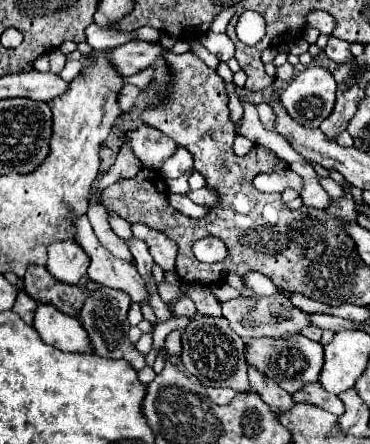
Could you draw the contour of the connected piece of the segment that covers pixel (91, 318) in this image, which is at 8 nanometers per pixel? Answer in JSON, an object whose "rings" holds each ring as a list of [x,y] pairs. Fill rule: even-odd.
{"rings":[[[97,285],[97,289],[91,291],[91,297],[87,297],[77,319],[81,321],[83,329],[87,331],[89,339],[91,339],[91,347],[97,355],[109,357],[109,359],[127,359],[137,371],[141,371],[147,363],[145,363],[145,355],[139,353],[135,343],[129,341],[129,327],[131,327],[131,325],[127,325],[129,307],[131,307],[131,297],[127,293]]]}

